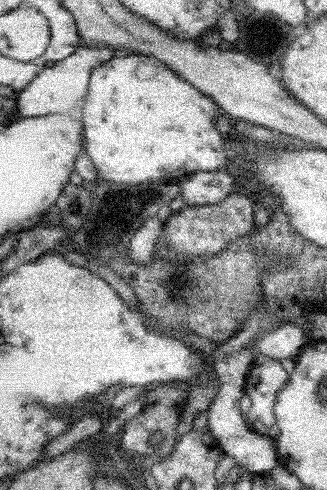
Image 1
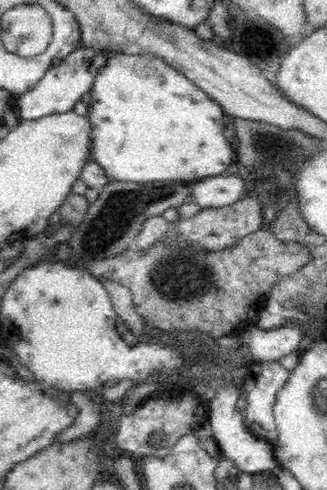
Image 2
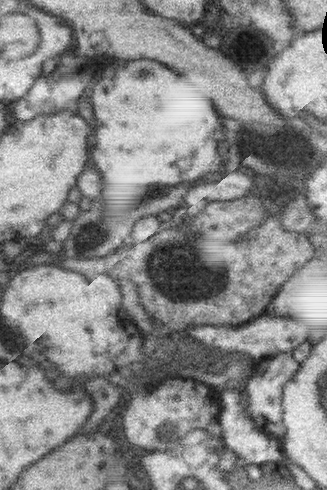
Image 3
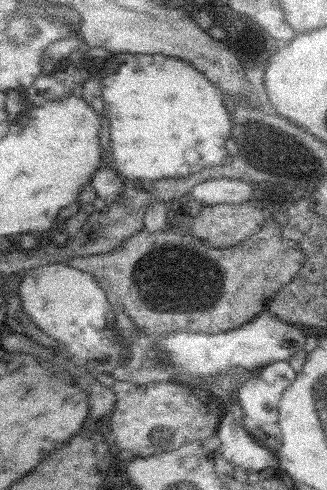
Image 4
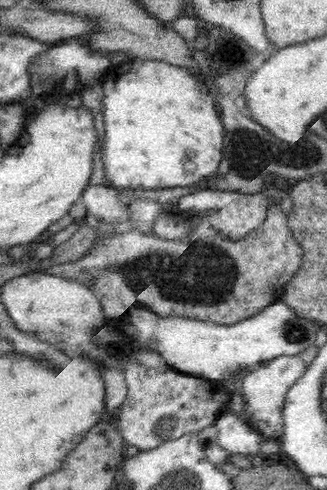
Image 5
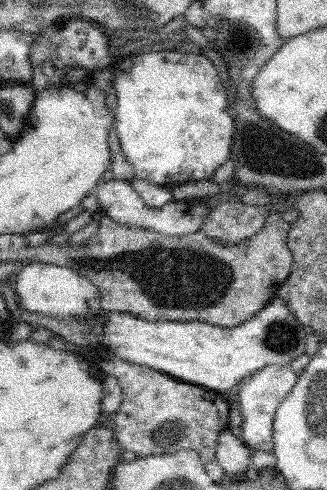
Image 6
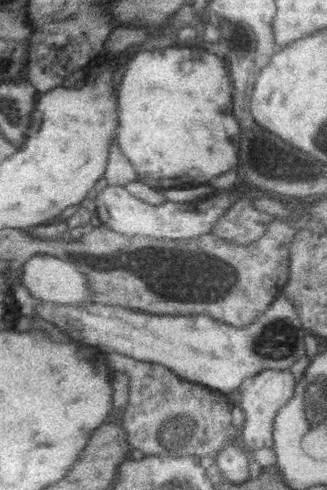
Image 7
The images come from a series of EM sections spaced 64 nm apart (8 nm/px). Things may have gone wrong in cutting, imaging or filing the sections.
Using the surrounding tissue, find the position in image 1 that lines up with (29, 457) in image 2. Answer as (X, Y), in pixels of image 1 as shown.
(30, 467)

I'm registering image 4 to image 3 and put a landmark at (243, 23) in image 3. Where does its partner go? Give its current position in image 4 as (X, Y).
(251, 17)

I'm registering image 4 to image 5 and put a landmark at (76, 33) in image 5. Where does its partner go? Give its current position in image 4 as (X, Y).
(77, 21)

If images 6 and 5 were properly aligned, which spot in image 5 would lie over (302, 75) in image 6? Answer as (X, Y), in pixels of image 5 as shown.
(287, 87)

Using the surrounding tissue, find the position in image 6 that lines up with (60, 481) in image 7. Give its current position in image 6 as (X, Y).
(64, 479)

